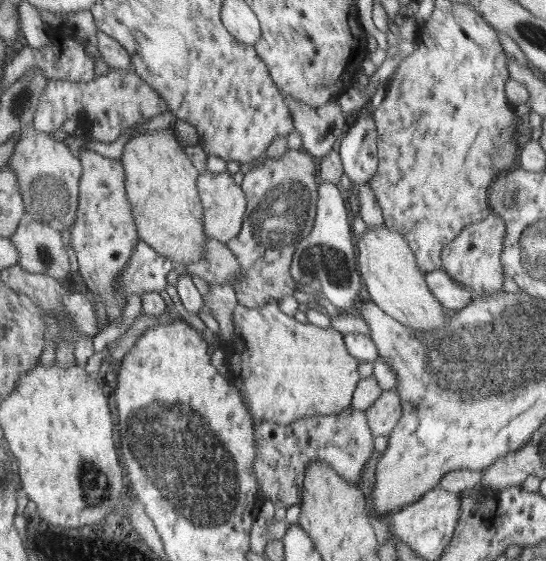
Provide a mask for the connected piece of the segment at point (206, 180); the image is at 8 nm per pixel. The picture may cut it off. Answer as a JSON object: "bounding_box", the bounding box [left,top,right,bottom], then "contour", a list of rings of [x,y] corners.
{"bounding_box":[197,171,246,244],"contour":[[[200,171],[197,186],[205,206],[206,237],[228,244],[241,232],[246,211],[245,191],[234,183],[227,171]]]}

